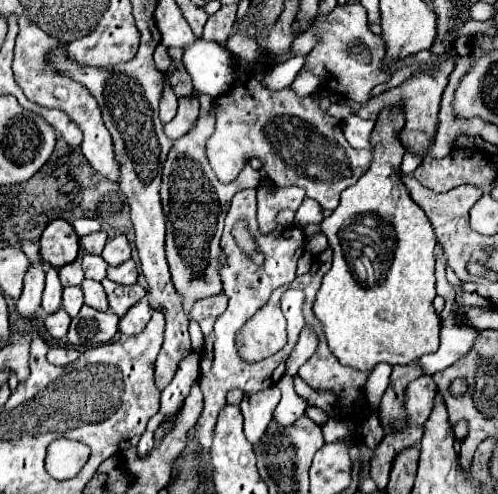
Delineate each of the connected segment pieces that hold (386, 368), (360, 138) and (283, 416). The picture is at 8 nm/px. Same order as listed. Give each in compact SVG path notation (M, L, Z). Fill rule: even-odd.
M381 362L373 368L371 372L371 378L367 380L367 386L365 386L365 396L367 396L367 402L371 404L373 410L379 408L379 402L381 402L381 396L389 384L389 374L391 374L391 366Z
M349 116L343 122L343 134L351 144L351 148L357 148L357 150L363 150L363 148L371 150L373 128L375 128L375 120L363 120L359 116Z
M285 374L279 380L277 386L281 390L281 400L275 406L275 410L273 410L273 422L287 428L287 426L295 424L297 418L303 416L303 412L307 408L307 402L303 398L299 398L297 392L293 390L293 380L291 380L289 374Z

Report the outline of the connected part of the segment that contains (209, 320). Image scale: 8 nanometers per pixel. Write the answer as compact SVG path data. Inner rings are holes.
M223 292L211 298L203 298L195 302L191 310L191 320L195 320L201 326L203 336L209 336L215 320L225 312L225 308L227 308L227 296L223 296Z

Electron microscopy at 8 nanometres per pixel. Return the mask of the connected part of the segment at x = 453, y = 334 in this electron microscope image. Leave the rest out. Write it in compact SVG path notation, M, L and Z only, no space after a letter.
M449 318L441 322L441 346L437 352L421 356L419 364L425 370L425 374L435 374L451 364L455 364L459 358L463 358L471 344L479 338L479 330L473 326L467 326L459 318Z

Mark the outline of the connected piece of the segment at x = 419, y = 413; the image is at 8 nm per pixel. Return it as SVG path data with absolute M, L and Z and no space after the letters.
M419 376L411 384L407 384L403 392L407 424L423 426L427 422L427 416L431 414L431 408L435 404L435 394L437 394L437 386L431 376Z

